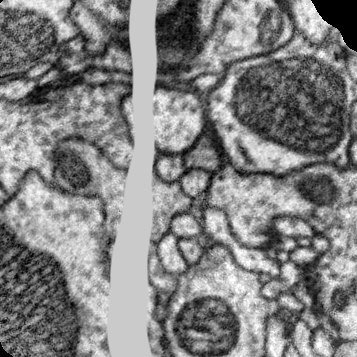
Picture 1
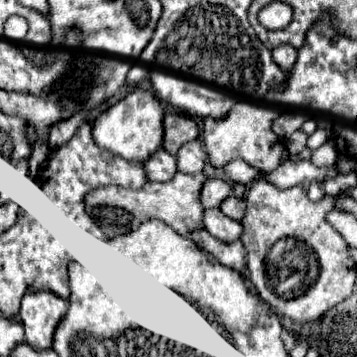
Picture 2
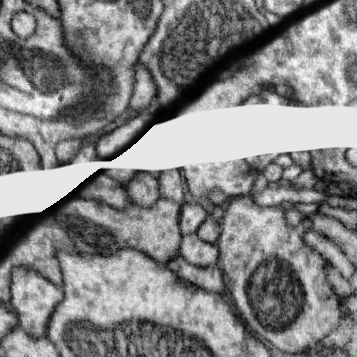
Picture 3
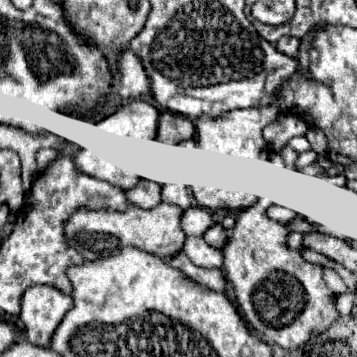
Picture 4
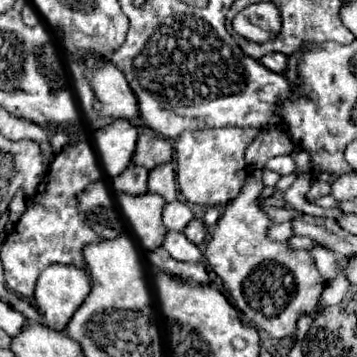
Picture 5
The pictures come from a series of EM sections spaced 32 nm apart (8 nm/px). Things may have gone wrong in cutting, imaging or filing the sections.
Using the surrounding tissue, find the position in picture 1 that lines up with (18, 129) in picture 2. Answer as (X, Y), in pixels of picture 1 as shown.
(64, 41)

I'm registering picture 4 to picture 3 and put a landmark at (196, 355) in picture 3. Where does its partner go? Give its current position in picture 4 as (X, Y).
(200, 353)

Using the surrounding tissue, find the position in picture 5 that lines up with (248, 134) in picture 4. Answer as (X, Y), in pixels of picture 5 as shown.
(229, 157)

